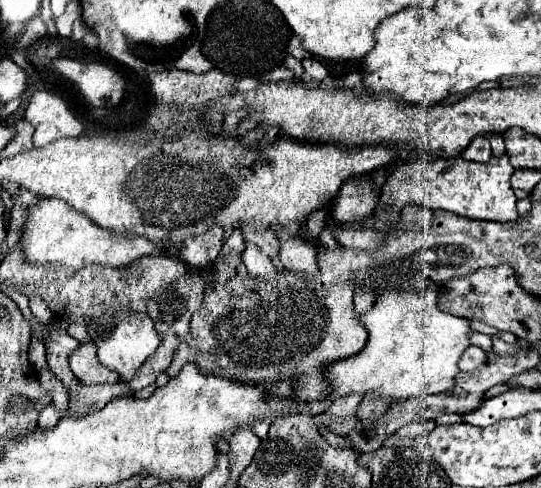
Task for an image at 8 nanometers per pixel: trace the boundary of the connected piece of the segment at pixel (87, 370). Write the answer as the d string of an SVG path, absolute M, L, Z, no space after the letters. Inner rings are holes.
M91 342L81 344L69 358L71 372L81 380L81 382L97 382L97 384L115 384L119 382L117 372L105 368L97 360L95 346Z

